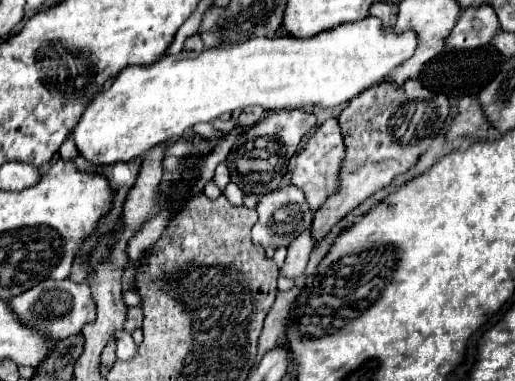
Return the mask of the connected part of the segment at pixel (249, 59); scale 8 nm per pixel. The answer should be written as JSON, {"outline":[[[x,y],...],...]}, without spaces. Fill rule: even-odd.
{"outline":[[[367,17],[363,21],[357,21],[357,23],[345,23],[345,25],[339,25],[335,29],[329,29],[329,31],[323,31],[315,37],[309,37],[309,39],[295,39],[295,37],[273,37],[273,39],[267,39],[267,37],[255,37],[255,39],[249,39],[245,43],[239,43],[239,45],[231,45],[231,47],[215,47],[215,49],[207,49],[207,51],[201,51],[201,53],[189,53],[189,51],[181,51],[177,55],[163,55],[157,63],[153,65],[147,65],[147,67],[127,67],[123,69],[113,85],[107,89],[107,91],[101,91],[97,93],[95,97],[91,97],[91,101],[87,103],[85,111],[81,113],[79,121],[75,123],[75,129],[71,131],[71,137],[75,141],[75,147],[79,151],[81,157],[85,157],[89,163],[93,165],[111,165],[111,163],[117,163],[117,161],[131,161],[135,157],[141,157],[145,155],[151,147],[159,145],[159,143],[167,143],[167,141],[177,141],[183,137],[183,133],[187,129],[191,129],[195,123],[201,123],[201,121],[213,121],[217,119],[221,113],[225,111],[235,111],[235,109],[243,109],[243,107],[249,107],[249,105],[261,105],[263,109],[305,109],[307,105],[309,107],[315,107],[315,105],[321,105],[321,107],[337,107],[341,103],[349,103],[353,97],[357,97],[359,93],[363,93],[365,89],[377,85],[383,81],[383,77],[387,73],[391,73],[393,67],[397,67],[399,63],[403,63],[405,59],[409,59],[415,51],[415,45],[417,45],[417,39],[415,39],[415,33],[407,31],[403,35],[395,35],[391,29],[383,29],[381,27],[381,21],[377,17]]]}

